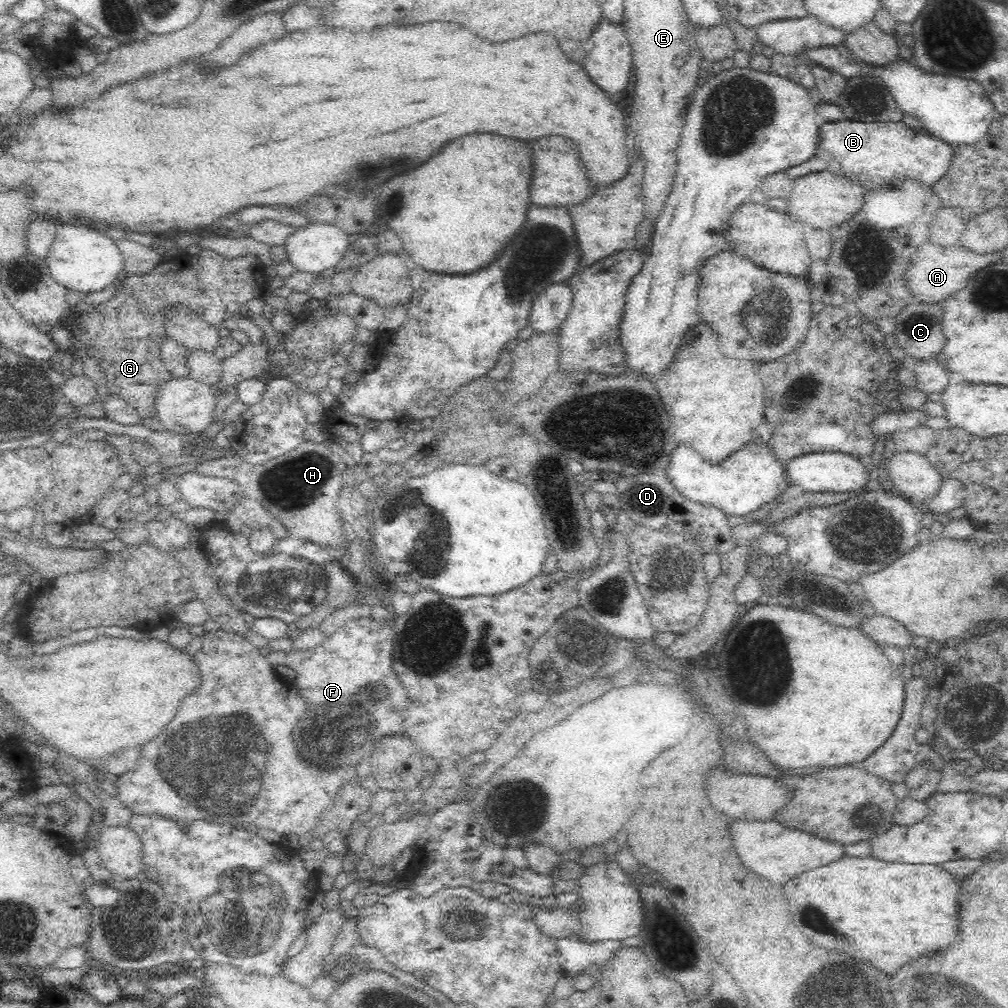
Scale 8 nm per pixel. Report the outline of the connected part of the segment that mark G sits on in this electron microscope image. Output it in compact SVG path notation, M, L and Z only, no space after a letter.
M203 249L195 255L181 251L178 256L173 257L170 261L160 262L147 273L135 276L128 274L122 286L119 286L117 295L100 306L100 320L96 324L91 326L89 314L80 314L80 318L84 322L80 322L78 329L81 332L94 332L94 336L82 336L80 340L84 344L96 348L98 366L106 366L100 370L106 374L108 390L112 394L116 394L118 398L122 398L128 406L135 408L142 419L154 418L157 416L155 409L156 391L166 382L173 380L159 355L160 348L167 338L162 312L172 304L181 304L198 315L200 319L204 319L204 322L212 328L218 328L222 325L223 320L244 315L246 308L249 307L246 302L250 304L252 298L261 298L265 293L268 280L261 260L252 253L226 259L210 249Z

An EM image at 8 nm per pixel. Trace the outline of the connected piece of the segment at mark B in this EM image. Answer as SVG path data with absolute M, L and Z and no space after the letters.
M841 119L820 125L816 154L809 161L784 172L796 179L810 173L830 171L854 180L868 192L903 179L932 188L948 170L952 157L952 145L922 130L913 131L902 121L865 123Z

